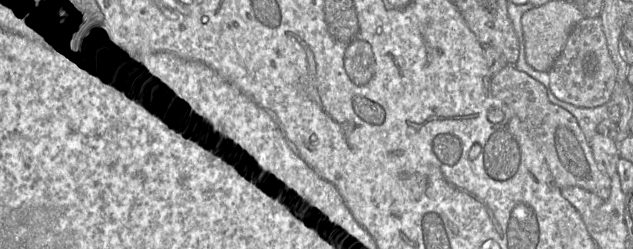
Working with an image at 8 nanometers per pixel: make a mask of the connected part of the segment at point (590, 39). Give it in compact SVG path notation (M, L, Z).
M600 17L584 18L572 29L548 74L549 89L561 101L577 107L594 108L611 99L617 83L617 69L608 50Z

